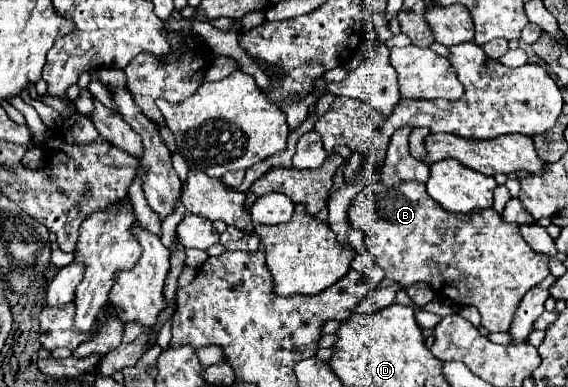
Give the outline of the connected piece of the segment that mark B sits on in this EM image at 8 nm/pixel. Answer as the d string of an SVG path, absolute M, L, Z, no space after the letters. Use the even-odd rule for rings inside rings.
M381 182L369 184L353 198L347 216L351 228L365 234L367 250L373 254L375 262L385 268L387 278L399 282L403 288L415 282L427 282L439 296L453 286L453 298L465 298L455 300L455 304L475 306L481 314L481 326L487 328L487 332L507 332L519 300L549 274L551 256L531 250L519 234L519 224L505 222L493 208L467 216L451 216L427 196L425 184L397 184L395 188L385 188Z

